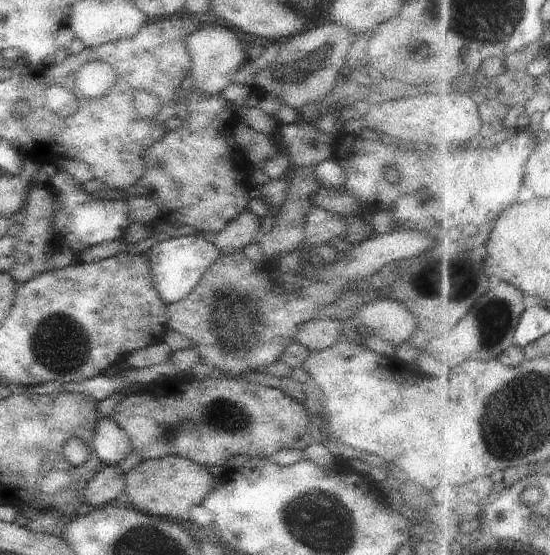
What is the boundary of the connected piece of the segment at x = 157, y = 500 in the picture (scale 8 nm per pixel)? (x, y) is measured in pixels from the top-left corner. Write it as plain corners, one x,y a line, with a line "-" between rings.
171,454
142,459
136,467
124,473
123,477
124,492
130,499
130,505
146,514
176,523
189,519
189,508
201,504
216,486
211,485
211,477
206,468
187,458

